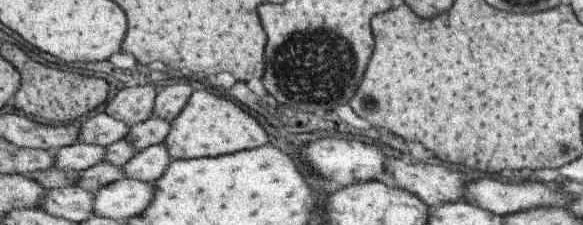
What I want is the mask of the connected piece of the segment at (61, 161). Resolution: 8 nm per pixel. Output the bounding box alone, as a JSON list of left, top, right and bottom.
[53,141,107,171]

